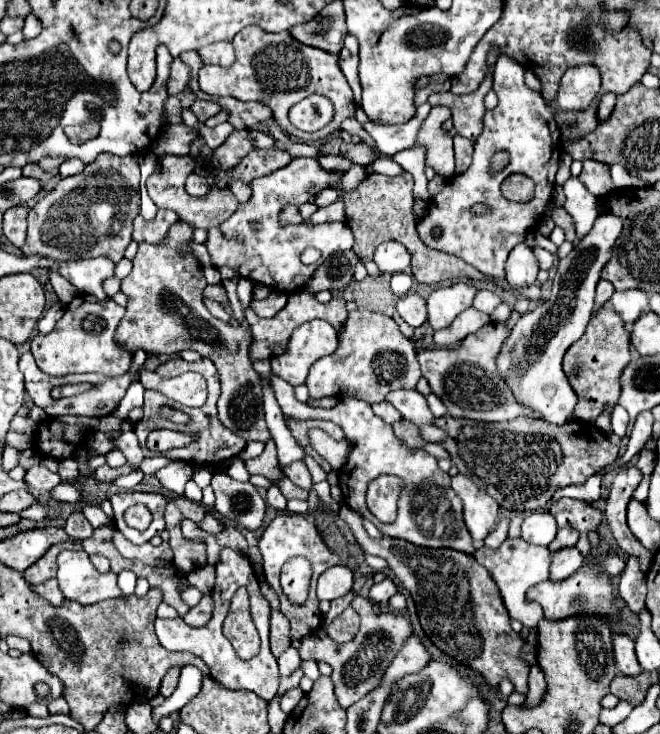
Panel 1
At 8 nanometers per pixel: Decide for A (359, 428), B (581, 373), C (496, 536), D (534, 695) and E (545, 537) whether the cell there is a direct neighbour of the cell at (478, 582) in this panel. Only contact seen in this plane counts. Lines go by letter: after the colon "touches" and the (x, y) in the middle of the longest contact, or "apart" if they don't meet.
A: touches (427, 547)
B: apart
C: apart
D: touches (527, 680)
E: apart

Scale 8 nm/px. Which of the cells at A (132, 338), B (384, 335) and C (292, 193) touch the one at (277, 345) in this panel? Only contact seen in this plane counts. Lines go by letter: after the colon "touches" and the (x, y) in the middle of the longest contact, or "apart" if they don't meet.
A: touches (251, 345)
B: touches (345, 323)
C: touches (296, 292)

